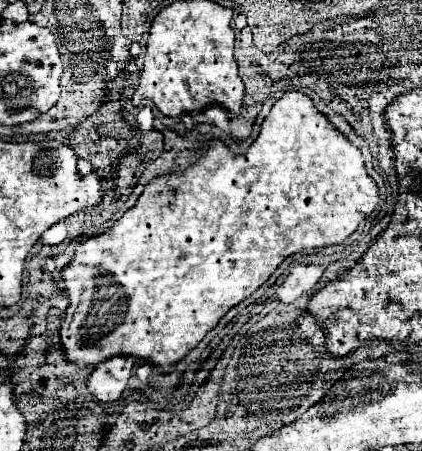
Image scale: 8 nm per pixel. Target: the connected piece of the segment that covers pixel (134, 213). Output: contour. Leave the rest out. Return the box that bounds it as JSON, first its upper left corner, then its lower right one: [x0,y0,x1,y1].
[62,91,378,373]

